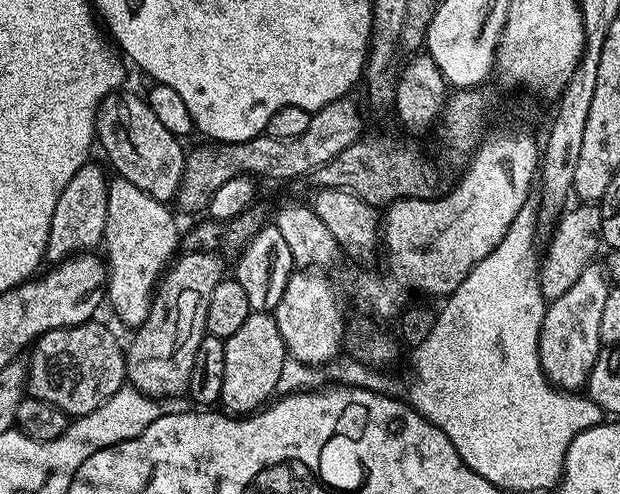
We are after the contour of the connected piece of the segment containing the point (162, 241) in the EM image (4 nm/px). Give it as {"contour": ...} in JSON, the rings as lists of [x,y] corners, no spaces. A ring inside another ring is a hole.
{"contour":[[[116,175],[109,180],[102,242],[102,249],[108,252],[106,301],[124,325],[138,327],[144,322],[152,306],[152,294],[181,248],[182,232],[168,208],[125,177]]]}

